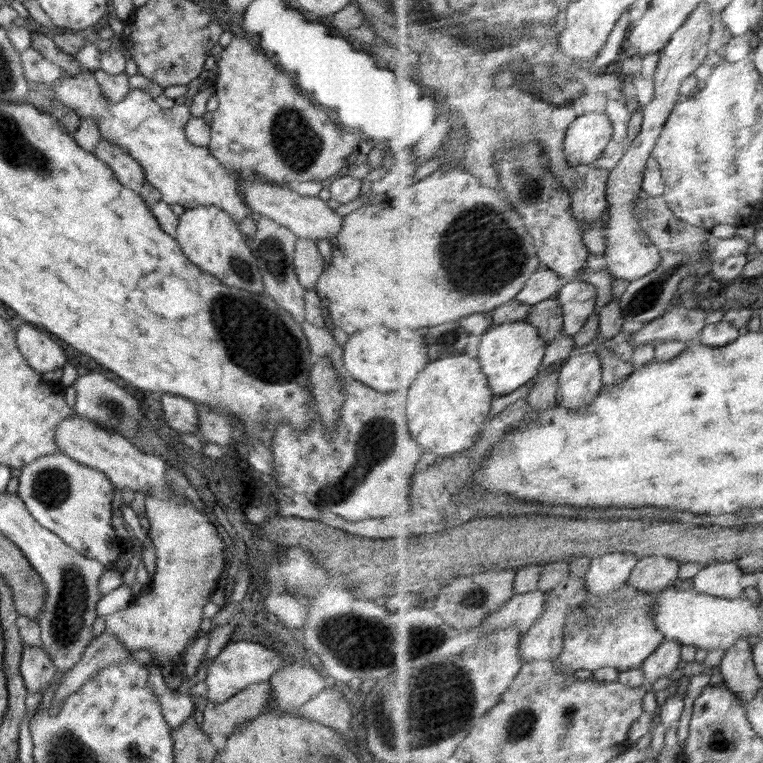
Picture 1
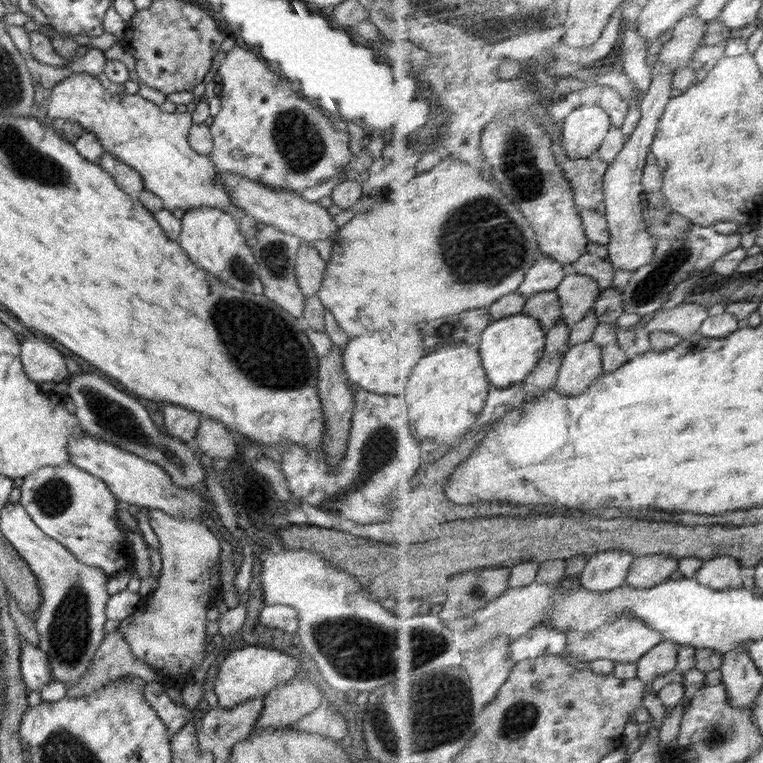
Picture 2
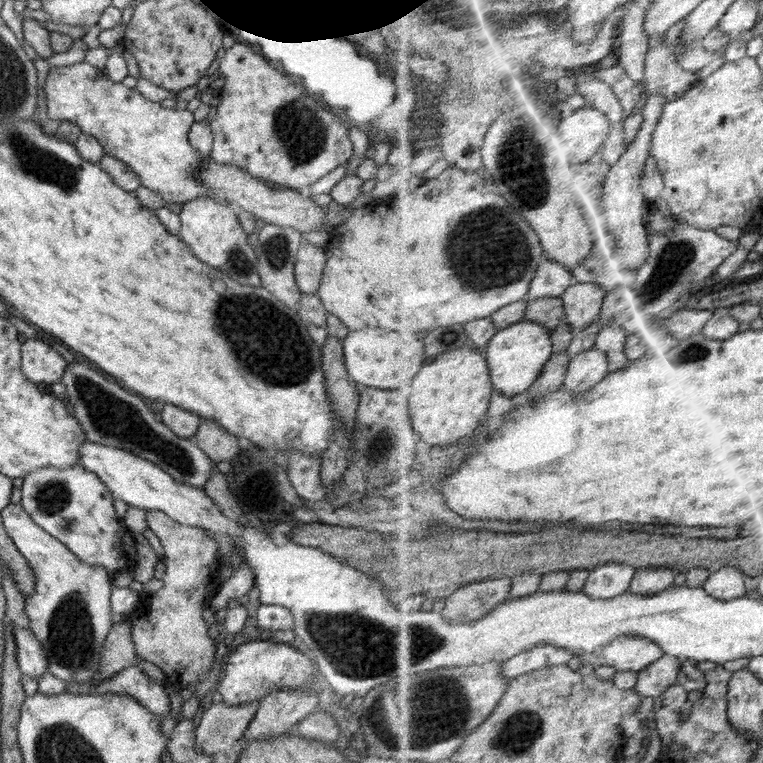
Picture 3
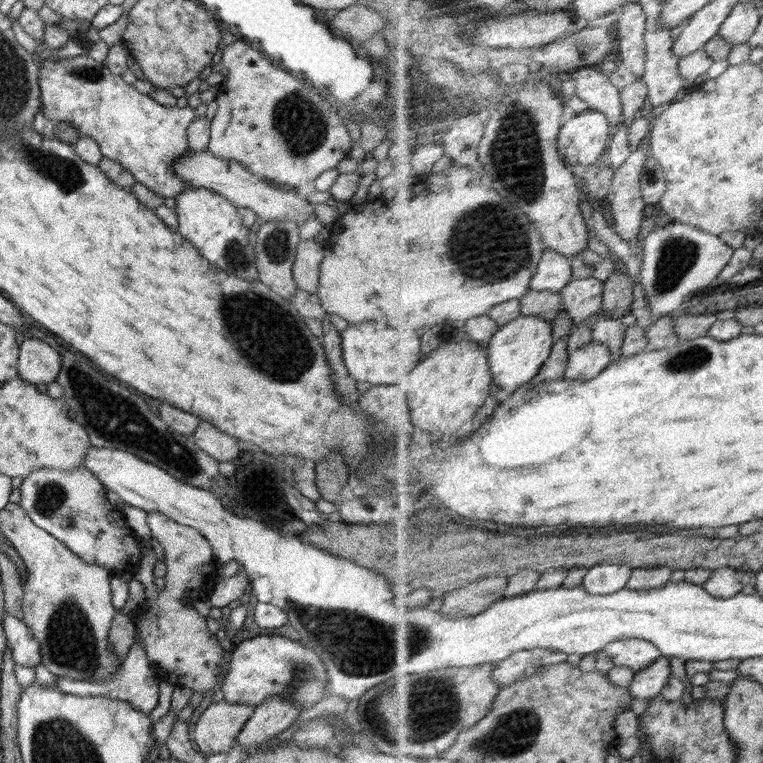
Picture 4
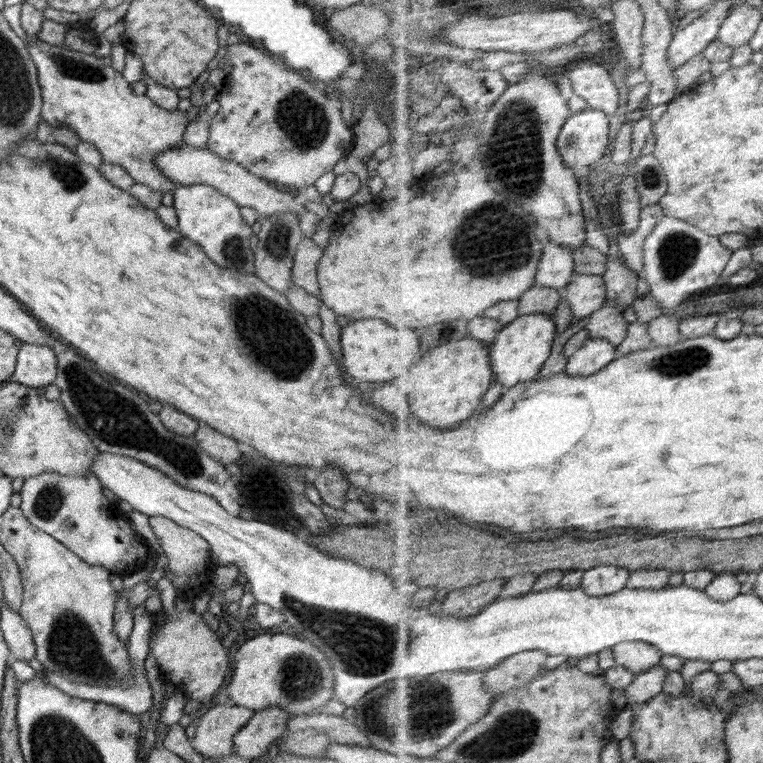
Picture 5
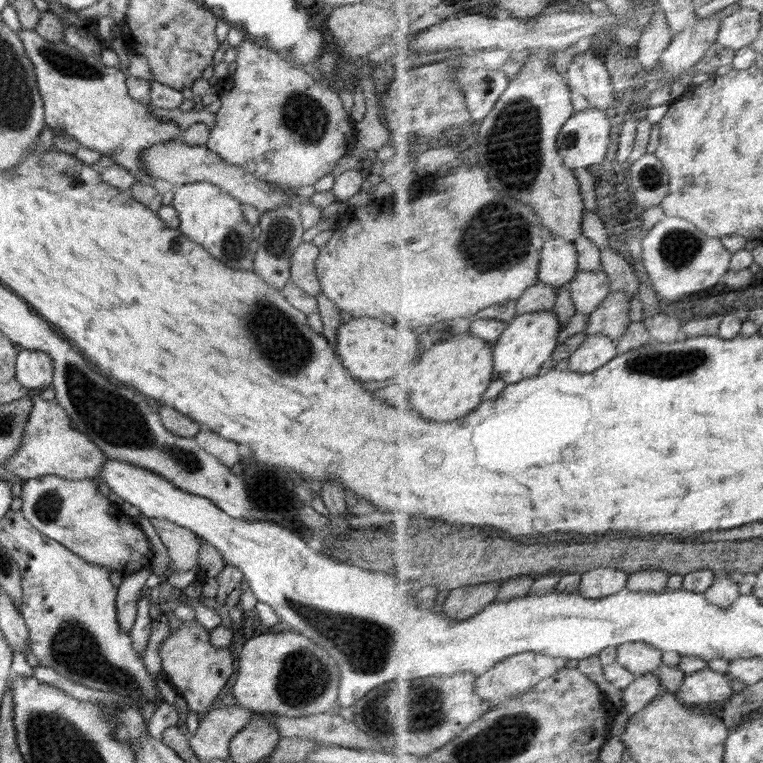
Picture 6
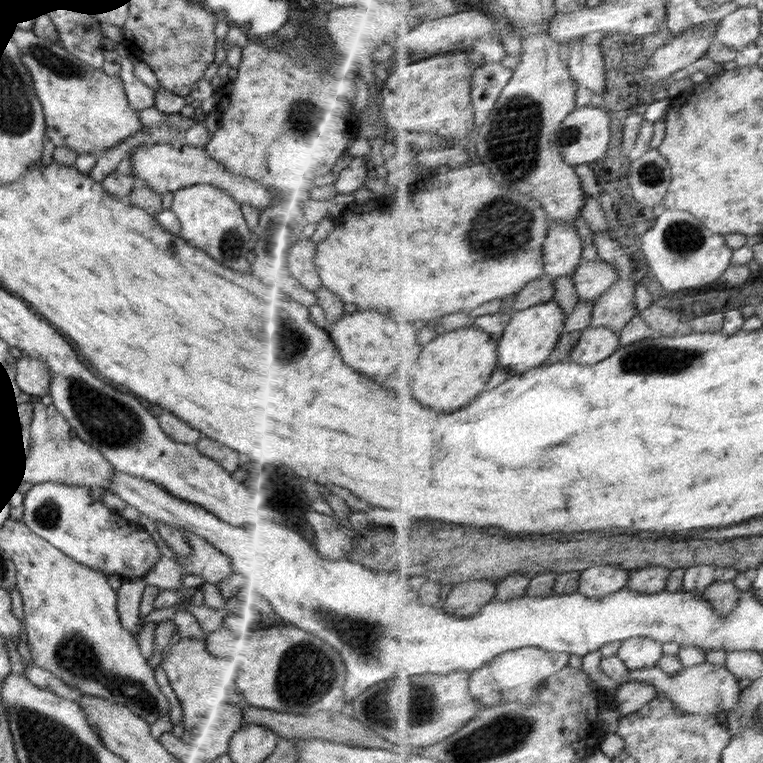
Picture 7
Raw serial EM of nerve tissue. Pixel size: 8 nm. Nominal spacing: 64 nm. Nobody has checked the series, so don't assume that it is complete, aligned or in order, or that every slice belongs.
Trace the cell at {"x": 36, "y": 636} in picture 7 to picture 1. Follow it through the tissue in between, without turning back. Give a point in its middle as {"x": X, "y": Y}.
{"x": 70, "y": 609}

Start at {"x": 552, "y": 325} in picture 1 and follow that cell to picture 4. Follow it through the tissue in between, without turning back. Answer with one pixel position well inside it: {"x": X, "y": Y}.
{"x": 550, "y": 305}

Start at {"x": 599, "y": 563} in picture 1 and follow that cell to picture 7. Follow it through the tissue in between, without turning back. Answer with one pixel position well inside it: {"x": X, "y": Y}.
{"x": 602, "y": 581}

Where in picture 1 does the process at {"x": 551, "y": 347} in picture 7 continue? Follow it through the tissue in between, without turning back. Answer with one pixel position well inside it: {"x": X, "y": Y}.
{"x": 513, "y": 355}

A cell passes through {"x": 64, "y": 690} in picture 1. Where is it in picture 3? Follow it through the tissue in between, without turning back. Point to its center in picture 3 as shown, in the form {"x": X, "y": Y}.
{"x": 119, "y": 652}

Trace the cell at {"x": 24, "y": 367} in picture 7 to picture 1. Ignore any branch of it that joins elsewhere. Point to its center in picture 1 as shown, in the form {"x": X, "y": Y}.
{"x": 43, "y": 354}

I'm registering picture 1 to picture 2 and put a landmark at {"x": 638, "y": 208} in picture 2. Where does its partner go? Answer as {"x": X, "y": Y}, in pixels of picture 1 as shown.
{"x": 640, "y": 214}

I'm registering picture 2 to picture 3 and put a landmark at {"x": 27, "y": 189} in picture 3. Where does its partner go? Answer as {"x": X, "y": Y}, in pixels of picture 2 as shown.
{"x": 27, "y": 192}

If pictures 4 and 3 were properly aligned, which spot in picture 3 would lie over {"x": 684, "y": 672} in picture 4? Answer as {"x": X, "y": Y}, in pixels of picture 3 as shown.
{"x": 686, "y": 675}

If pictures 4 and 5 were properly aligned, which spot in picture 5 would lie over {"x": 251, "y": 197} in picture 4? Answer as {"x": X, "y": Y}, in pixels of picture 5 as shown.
{"x": 251, "y": 197}

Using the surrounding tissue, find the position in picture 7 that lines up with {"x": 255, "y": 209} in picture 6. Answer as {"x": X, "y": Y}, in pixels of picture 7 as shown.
{"x": 254, "y": 214}

